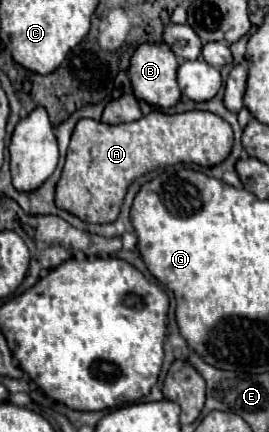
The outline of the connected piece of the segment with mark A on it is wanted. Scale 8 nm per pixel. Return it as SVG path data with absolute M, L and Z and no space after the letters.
M152 111L138 121L106 125L96 119L80 119L74 127L66 163L56 185L56 207L86 223L112 223L118 217L128 185L140 175L174 163L198 163L212 167L222 163L232 149L232 127L210 111L166 115Z

